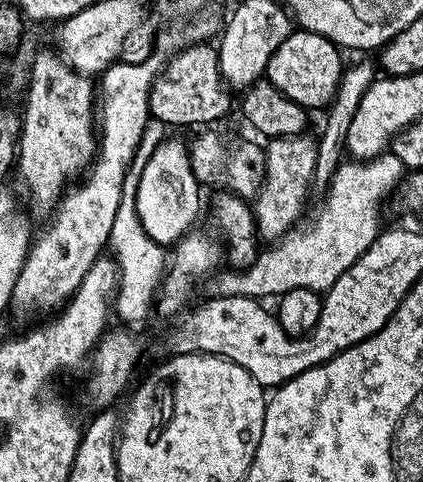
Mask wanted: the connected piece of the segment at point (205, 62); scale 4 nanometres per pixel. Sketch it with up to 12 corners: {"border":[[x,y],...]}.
{"border":[[211,42],[185,47],[156,72],[157,124],[216,125],[234,99]]}

